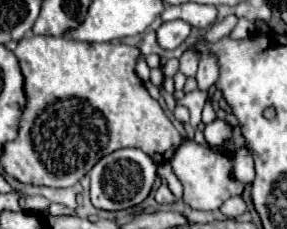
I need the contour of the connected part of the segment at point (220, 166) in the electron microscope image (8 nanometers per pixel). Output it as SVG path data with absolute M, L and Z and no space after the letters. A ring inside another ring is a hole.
M183 141L183 145L179 145L175 157L169 163L183 185L183 203L187 203L191 209L219 209L223 201L241 195L245 189L245 185L233 175L233 157L227 153L219 153L207 145Z

